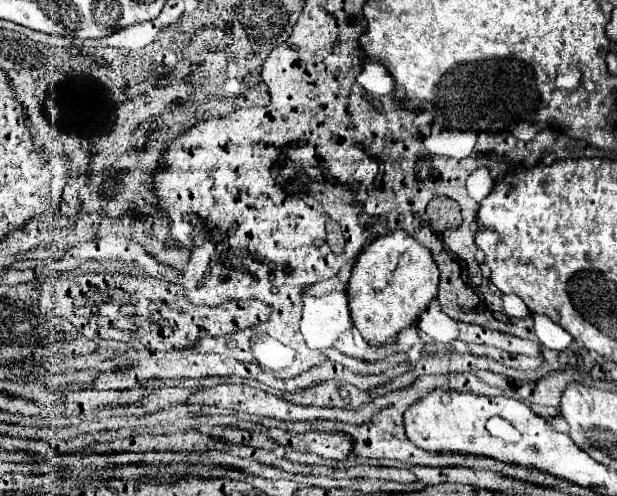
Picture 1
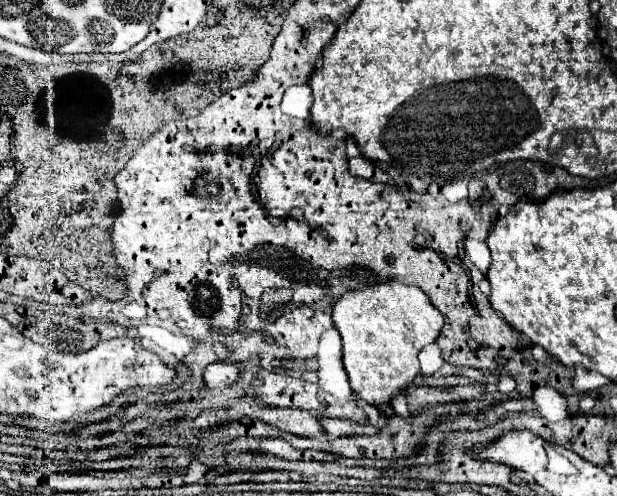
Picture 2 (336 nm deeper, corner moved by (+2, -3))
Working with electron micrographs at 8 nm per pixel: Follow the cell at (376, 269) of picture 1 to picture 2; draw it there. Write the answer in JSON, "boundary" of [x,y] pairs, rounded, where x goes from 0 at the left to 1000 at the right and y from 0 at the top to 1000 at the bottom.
{"boundary":[[[643,563],[624,567],[624,575],[605,575],[605,579],[585,579],[572,587],[559,587],[549,607],[540,619],[540,651],[553,671],[556,683],[556,736],[569,768],[569,784],[575,796],[598,817],[630,817],[634,800],[669,772],[669,764],[679,756],[679,708],[702,692],[718,659],[718,635],[702,623],[695,611],[695,599],[676,583],[647,571]]]}

